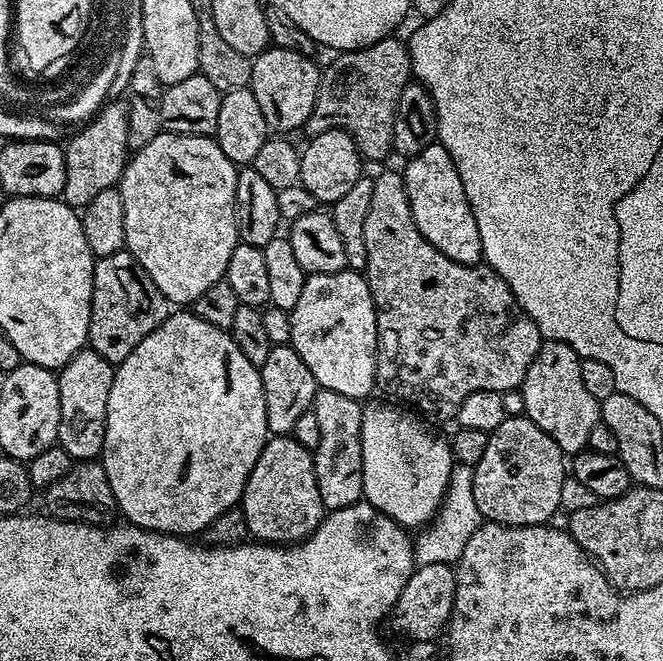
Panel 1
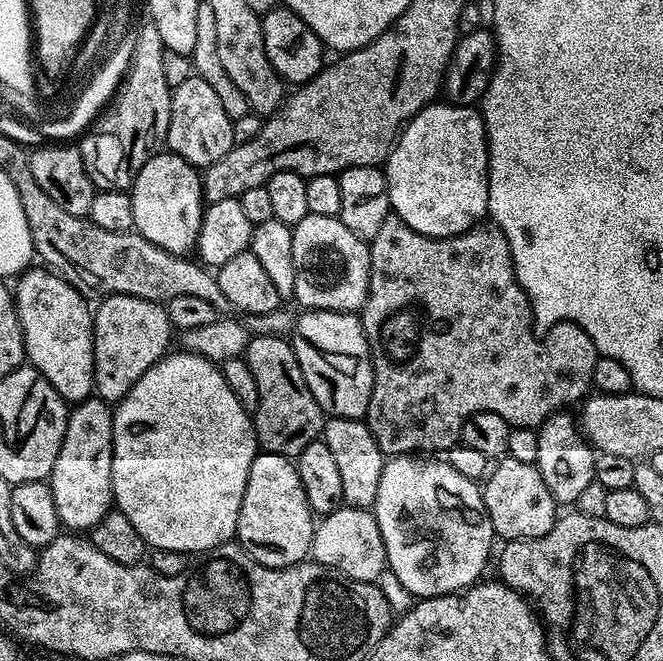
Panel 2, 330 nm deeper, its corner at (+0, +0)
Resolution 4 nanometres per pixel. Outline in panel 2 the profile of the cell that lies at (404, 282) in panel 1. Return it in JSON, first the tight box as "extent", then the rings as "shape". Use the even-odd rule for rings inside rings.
{"extent":[362,214,598,457],"shape":[[[389,214],[386,222],[382,222],[378,234],[374,234],[374,238],[368,244],[368,253],[370,254],[370,282],[368,297],[362,309],[362,319],[364,333],[368,339],[368,351],[372,353],[372,393],[368,403],[366,423],[385,457],[447,453],[448,449],[454,447],[459,441],[460,431],[466,418],[470,418],[476,412],[499,414],[501,418],[506,418],[506,422],[513,428],[539,429],[549,416],[571,409],[571,404],[579,405],[593,391],[592,379],[598,353],[590,334],[586,334],[582,326],[567,322],[561,322],[547,329],[541,340],[532,333],[534,321],[528,296],[516,277],[510,246],[502,230],[495,224],[481,223],[470,231],[462,233],[461,236],[427,236],[418,234],[418,230],[406,226],[406,222],[402,222],[400,216]]]}

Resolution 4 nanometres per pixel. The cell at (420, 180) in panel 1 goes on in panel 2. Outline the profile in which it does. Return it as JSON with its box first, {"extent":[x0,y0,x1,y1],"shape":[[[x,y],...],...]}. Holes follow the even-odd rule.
{"extent":[386,102,488,236],"shape":[[[433,102],[423,108],[417,116],[413,116],[404,125],[398,139],[392,145],[392,153],[386,161],[386,175],[388,177],[388,197],[392,203],[391,211],[406,222],[418,234],[427,236],[461,236],[471,228],[477,227],[488,216],[488,131],[484,129],[484,117],[475,107],[463,104],[449,104],[447,102]]]}

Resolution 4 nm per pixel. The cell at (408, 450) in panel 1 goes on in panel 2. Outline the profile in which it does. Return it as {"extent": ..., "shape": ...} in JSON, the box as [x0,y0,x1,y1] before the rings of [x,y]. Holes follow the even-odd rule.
{"extent":[374,454,494,597],"shape":[[[420,454],[387,457],[386,479],[378,484],[374,515],[378,530],[382,530],[388,568],[398,574],[398,582],[402,582],[413,597],[448,596],[451,592],[463,592],[485,575],[484,567],[488,564],[494,533],[484,505],[484,494],[476,480],[458,474],[447,459],[425,458]]]}

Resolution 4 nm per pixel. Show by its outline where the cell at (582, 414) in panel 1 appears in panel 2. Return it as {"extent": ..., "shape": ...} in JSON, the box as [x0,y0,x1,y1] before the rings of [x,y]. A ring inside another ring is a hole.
{"extent":[536,411,597,505],"shape":[[[567,411],[556,412],[549,416],[538,429],[538,458],[536,469],[542,474],[550,494],[555,498],[557,505],[575,505],[578,494],[586,490],[596,479],[597,453],[591,444],[582,435],[576,420]]]}

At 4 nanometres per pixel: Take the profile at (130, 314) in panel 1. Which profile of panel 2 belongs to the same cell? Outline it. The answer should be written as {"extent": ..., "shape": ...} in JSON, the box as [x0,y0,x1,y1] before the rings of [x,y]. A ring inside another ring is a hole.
{"extent":[92,294,174,402],"shape":[[[118,294],[117,296],[105,296],[99,301],[100,305],[95,305],[94,315],[92,318],[92,337],[94,338],[94,392],[101,400],[109,402],[119,402],[124,399],[126,394],[164,356],[169,355],[170,347],[168,343],[173,343],[174,329],[168,309],[161,301],[147,300],[138,298],[130,294]]]}

